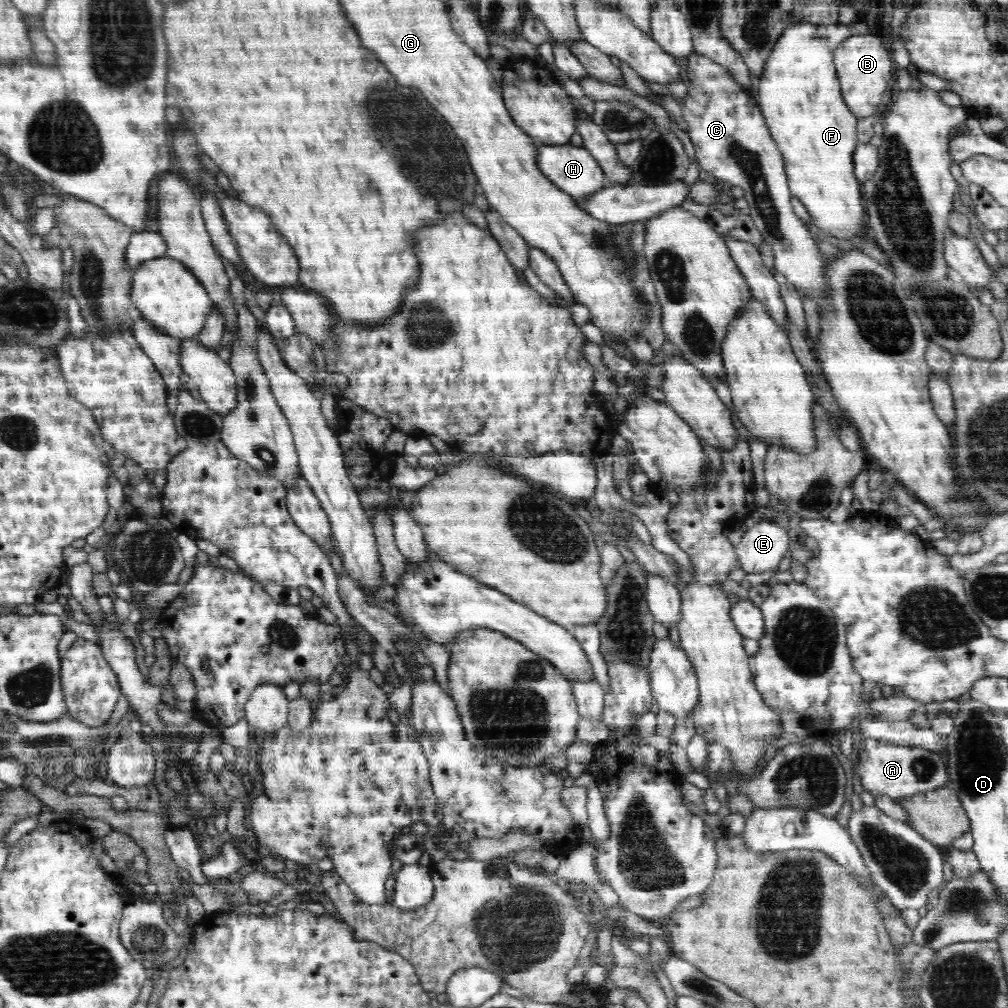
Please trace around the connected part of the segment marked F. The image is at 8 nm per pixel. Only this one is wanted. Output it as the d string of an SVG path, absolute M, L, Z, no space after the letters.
M839 22L820 25L818 28L812 24L793 26L784 30L766 59L764 70L759 76L758 105L785 161L785 174L792 196L801 200L822 233L842 240L860 239L865 206L861 183L856 179L853 164L855 149L859 145L858 117L845 104L833 61L835 48L852 36L852 30L848 24Z

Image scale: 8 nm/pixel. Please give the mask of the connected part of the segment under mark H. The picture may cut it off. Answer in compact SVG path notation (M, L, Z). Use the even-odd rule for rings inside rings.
M570 143L564 145L540 144L537 154L536 165L540 173L544 174L560 190L564 190L577 199L589 197L608 184L599 163L583 146L573 146Z

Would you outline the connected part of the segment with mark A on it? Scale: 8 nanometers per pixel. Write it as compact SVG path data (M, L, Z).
M866 738L863 749L859 751L855 771L861 779L862 788L866 788L873 796L886 795L898 801L945 786L949 779L946 765L944 759L934 751Z

